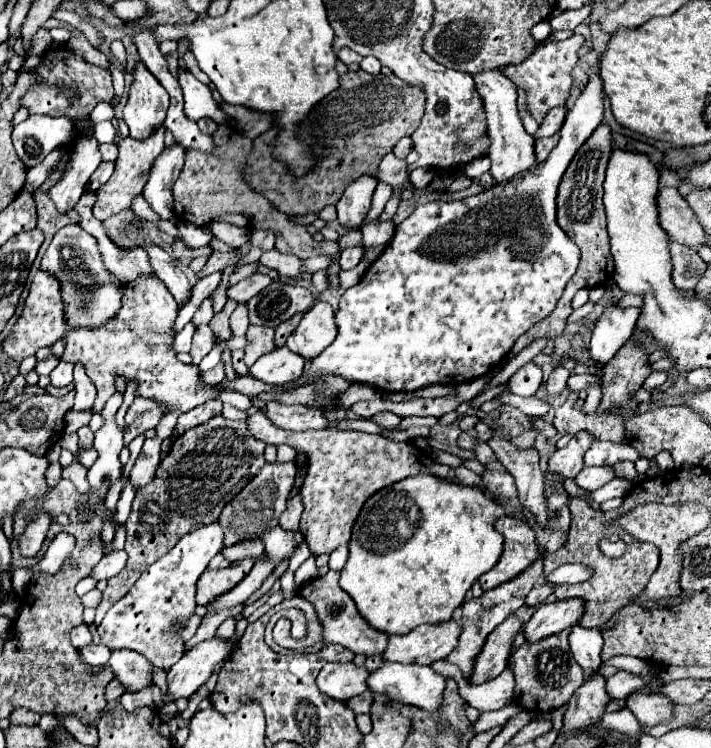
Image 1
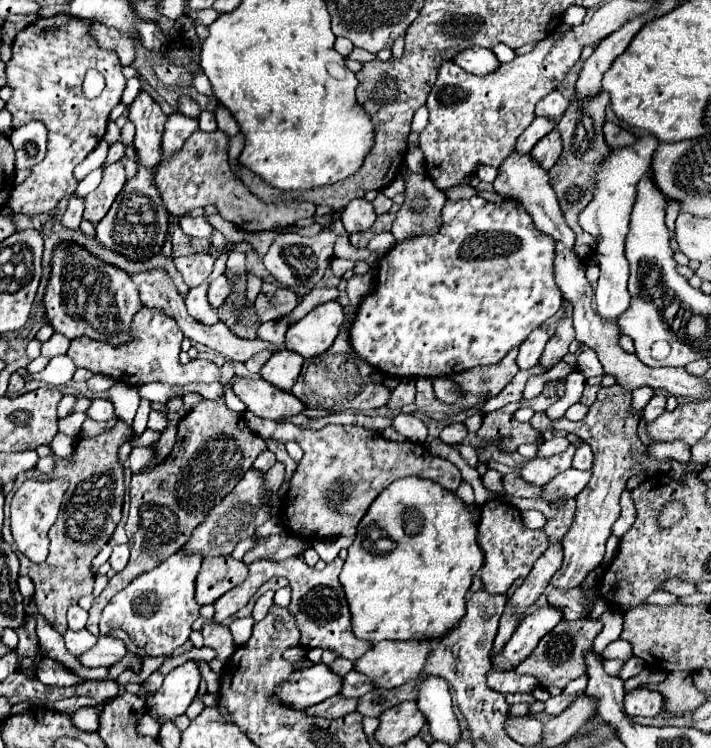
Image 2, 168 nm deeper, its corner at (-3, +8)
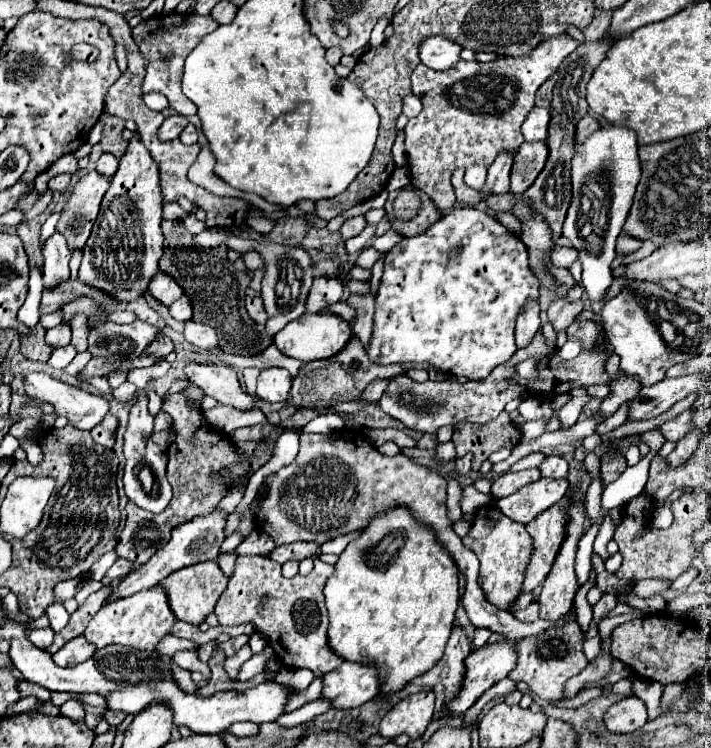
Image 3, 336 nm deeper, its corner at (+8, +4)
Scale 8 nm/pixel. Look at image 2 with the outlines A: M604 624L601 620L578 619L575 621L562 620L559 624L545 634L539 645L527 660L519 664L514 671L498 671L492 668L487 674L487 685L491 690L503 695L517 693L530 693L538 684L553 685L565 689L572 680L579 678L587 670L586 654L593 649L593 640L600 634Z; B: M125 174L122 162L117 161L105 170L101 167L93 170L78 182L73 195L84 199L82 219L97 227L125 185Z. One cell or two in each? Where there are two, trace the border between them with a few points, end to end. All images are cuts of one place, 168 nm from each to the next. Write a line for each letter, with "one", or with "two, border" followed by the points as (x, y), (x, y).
A: two, border (513, 671), (529, 674), (539, 683)
B: two, border (104, 170), (98, 184), (84, 199)

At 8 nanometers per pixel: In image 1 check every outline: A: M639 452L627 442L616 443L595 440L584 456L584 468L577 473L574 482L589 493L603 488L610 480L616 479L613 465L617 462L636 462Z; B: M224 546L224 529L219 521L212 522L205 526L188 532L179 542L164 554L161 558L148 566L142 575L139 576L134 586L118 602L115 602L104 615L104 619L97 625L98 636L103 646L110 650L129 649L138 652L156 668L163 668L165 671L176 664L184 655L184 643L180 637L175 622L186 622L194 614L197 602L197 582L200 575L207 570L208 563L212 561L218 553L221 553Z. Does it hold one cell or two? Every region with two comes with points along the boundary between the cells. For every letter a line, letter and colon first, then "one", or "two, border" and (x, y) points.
A: two, border (585, 465), (599, 466), (612, 466)
B: one

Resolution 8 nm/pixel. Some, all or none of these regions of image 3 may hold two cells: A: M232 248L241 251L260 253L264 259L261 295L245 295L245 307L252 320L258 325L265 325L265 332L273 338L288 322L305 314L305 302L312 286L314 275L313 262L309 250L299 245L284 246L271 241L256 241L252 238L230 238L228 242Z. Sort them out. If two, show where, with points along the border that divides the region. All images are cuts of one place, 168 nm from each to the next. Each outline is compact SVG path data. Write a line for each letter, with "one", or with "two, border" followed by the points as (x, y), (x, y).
A: two, border (261, 295), (266, 312), (265, 324)

